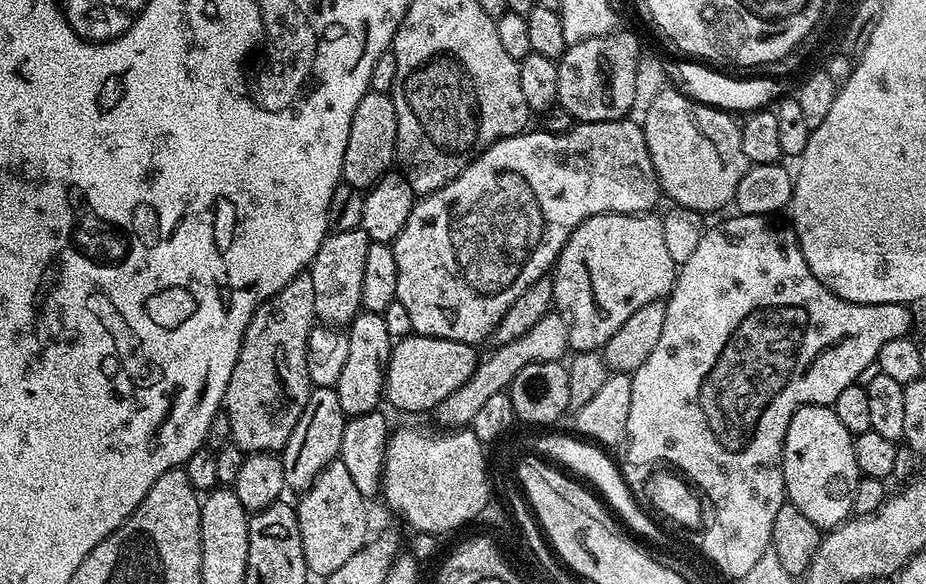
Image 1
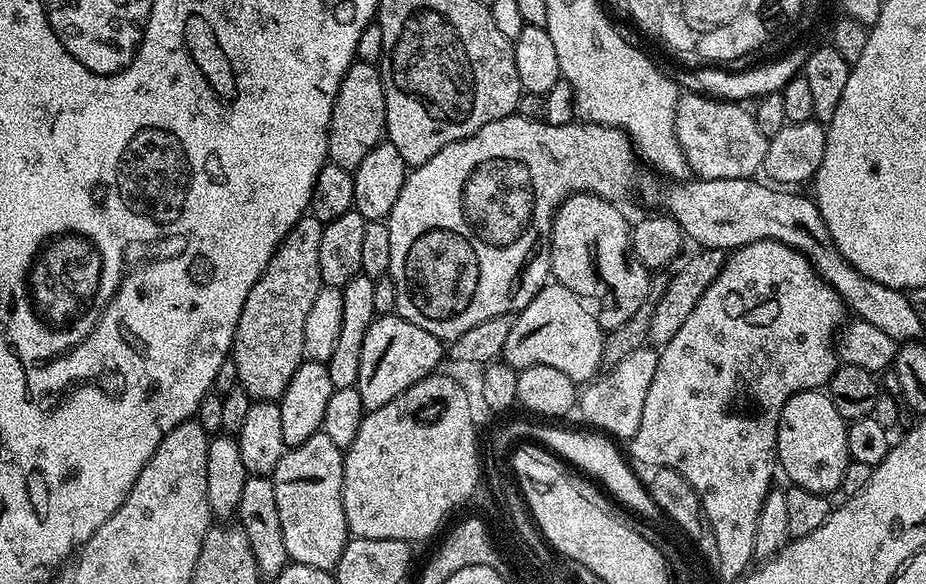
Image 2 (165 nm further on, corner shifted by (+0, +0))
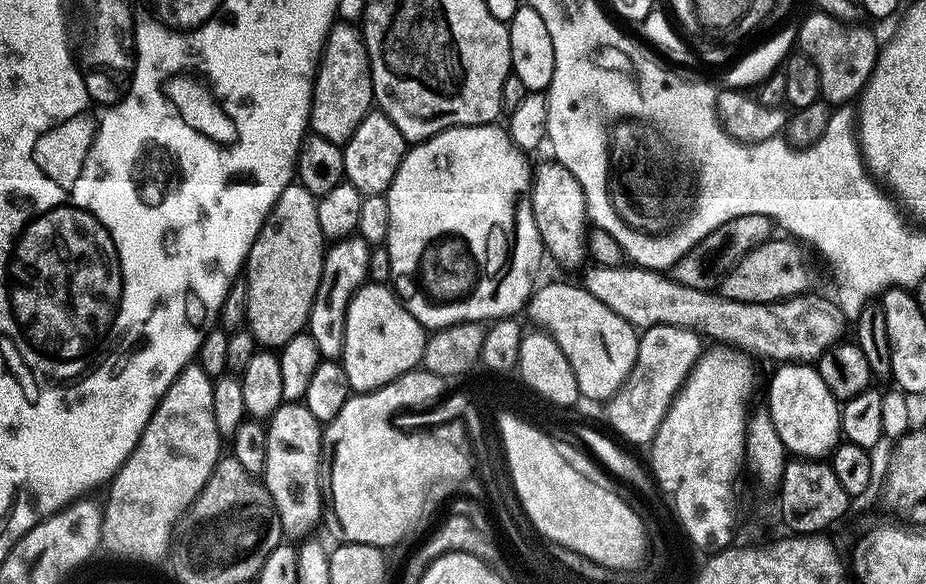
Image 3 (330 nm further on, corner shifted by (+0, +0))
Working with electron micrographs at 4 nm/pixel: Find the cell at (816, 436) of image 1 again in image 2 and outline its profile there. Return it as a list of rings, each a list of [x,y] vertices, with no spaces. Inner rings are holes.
[[[813,390],[794,394],[786,406],[782,406],[778,422],[776,459],[779,467],[797,488],[821,494],[835,493],[850,463],[846,446],[847,433],[848,424],[842,414],[834,410],[834,402],[830,402],[827,391]]]

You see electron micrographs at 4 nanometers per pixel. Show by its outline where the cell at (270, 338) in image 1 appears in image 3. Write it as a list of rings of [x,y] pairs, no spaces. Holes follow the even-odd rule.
[[[293,182],[282,190],[278,202],[270,210],[254,246],[250,246],[246,261],[246,285],[248,289],[247,331],[252,333],[257,345],[264,350],[279,350],[290,338],[305,331],[310,318],[310,306],[314,306],[314,294],[318,294],[318,282],[322,282],[322,262],[326,241],[318,222],[317,197],[310,194],[299,182]]]

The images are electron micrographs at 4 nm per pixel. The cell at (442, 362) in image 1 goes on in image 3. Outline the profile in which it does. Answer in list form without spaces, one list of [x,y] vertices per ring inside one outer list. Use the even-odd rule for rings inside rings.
[[[366,282],[346,310],[346,342],[342,363],[353,393],[373,392],[394,378],[421,367],[429,333],[406,310],[388,284]]]

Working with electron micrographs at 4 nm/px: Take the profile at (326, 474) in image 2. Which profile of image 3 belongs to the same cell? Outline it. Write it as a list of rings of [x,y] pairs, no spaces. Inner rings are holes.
[[[285,402],[273,416],[268,417],[266,427],[266,466],[262,483],[274,502],[283,535],[307,537],[312,534],[307,532],[315,530],[320,511],[326,508],[322,472],[320,476],[320,447],[326,444],[322,422],[310,414],[303,402]]]

